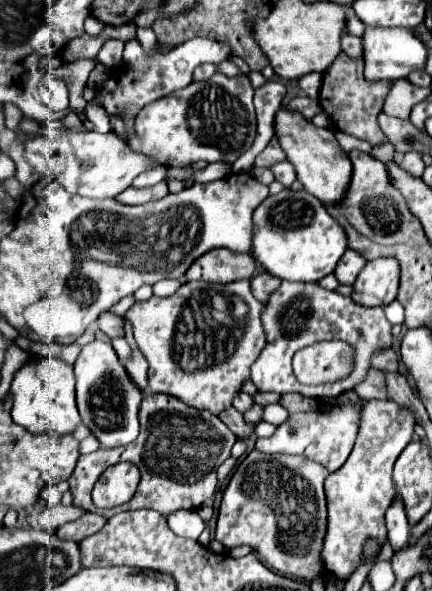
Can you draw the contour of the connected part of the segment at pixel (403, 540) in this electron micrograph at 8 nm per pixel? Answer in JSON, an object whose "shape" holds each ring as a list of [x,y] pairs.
{"shape":[[[395,497],[391,507],[387,509],[385,521],[387,521],[389,541],[391,541],[393,549],[395,551],[403,549],[409,543],[409,521],[407,521],[405,505],[403,505],[403,501],[399,501],[399,497]]]}

